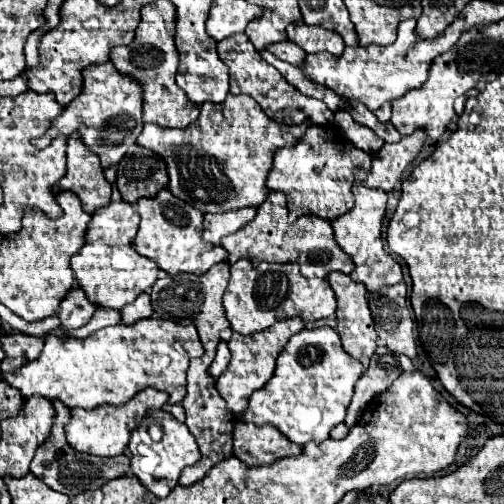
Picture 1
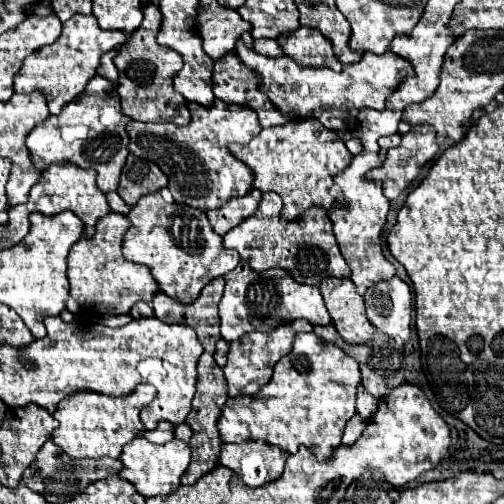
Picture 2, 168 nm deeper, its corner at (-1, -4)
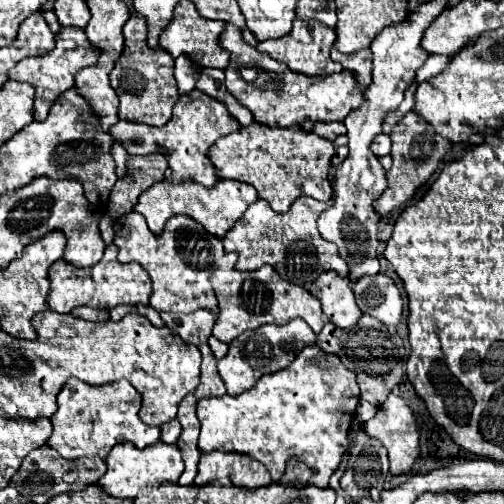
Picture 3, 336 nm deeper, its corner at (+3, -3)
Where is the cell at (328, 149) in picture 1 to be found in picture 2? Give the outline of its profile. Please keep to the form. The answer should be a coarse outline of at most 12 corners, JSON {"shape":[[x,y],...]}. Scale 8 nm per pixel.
{"shape":[[308,118],[232,144],[254,188],[282,196],[280,218],[328,212],[352,154]]}

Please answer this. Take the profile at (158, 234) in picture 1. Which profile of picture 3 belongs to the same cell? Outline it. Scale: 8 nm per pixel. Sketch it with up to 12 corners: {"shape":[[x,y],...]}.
{"shape":[[186,215],[154,237],[114,221],[118,261],[140,263],[156,311],[218,313],[222,241]]}

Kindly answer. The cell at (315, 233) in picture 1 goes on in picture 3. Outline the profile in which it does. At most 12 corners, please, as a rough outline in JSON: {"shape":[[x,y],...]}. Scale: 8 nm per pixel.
{"shape":[[300,197],[288,213],[258,199],[222,239],[238,271],[268,263],[306,287],[348,275],[316,219],[328,203]]}

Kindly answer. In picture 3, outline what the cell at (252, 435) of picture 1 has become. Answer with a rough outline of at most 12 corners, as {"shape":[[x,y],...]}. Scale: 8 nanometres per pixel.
{"shape":[[204,453],[194,485],[228,477],[256,489],[272,483],[268,469],[248,455]]}

